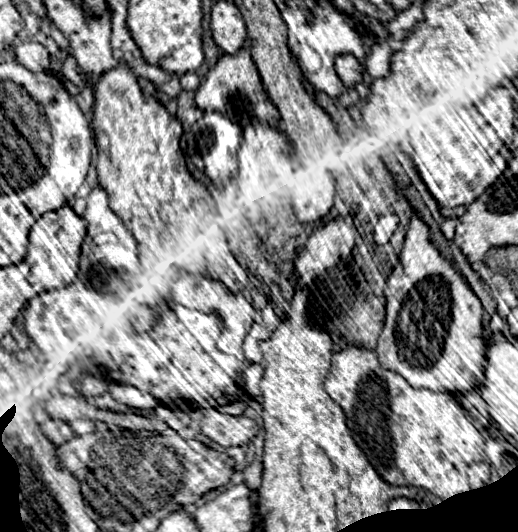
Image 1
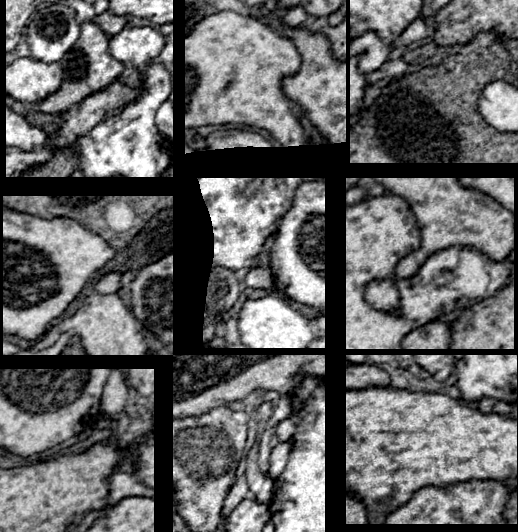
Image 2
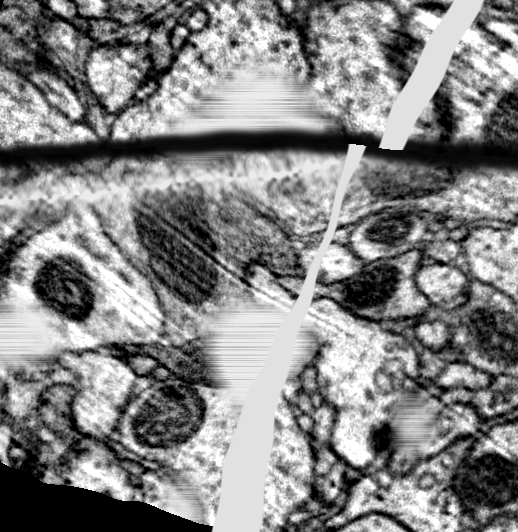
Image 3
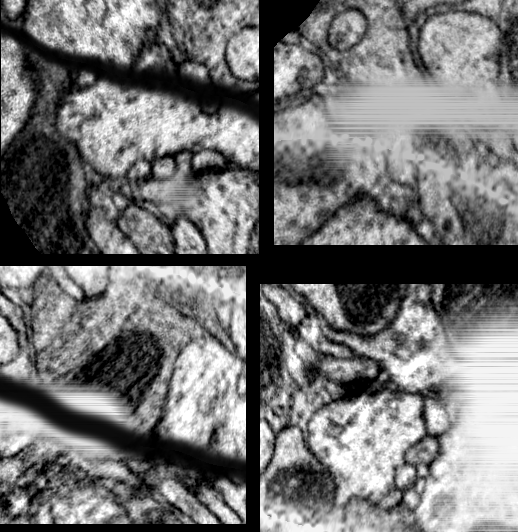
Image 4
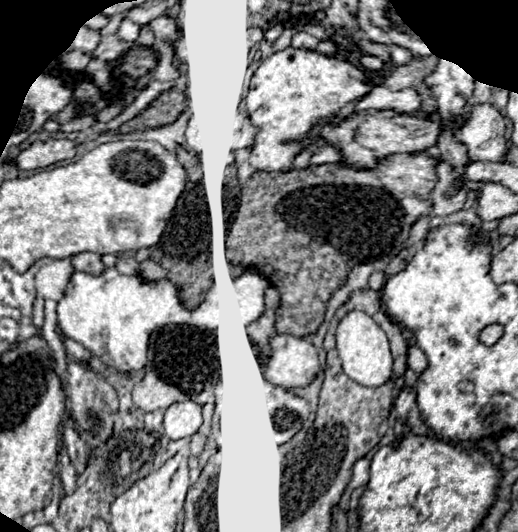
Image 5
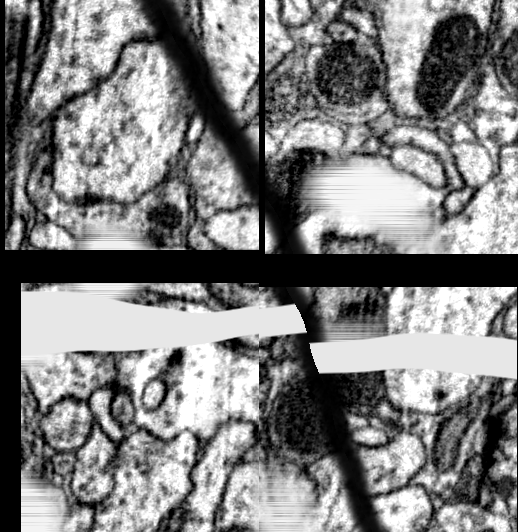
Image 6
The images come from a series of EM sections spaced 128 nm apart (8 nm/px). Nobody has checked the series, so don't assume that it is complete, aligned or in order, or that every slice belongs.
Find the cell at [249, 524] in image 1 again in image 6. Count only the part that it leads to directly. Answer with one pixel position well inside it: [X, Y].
[77, 526]

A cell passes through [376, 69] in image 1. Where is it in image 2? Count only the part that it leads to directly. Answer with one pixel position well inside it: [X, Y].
[292, 19]

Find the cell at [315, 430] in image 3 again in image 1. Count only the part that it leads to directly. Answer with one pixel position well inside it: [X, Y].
[350, 69]

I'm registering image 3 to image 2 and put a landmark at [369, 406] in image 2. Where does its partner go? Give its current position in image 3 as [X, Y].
[30, 93]

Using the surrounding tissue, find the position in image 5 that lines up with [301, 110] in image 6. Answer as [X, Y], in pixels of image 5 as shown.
[138, 422]

